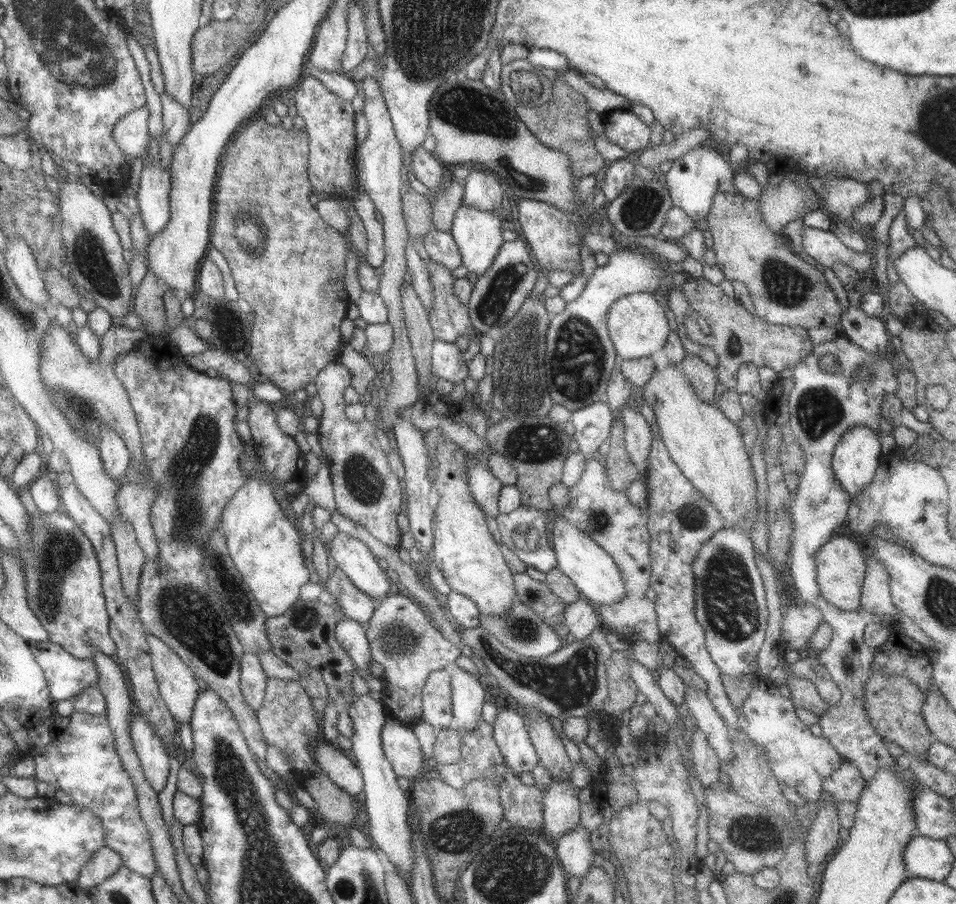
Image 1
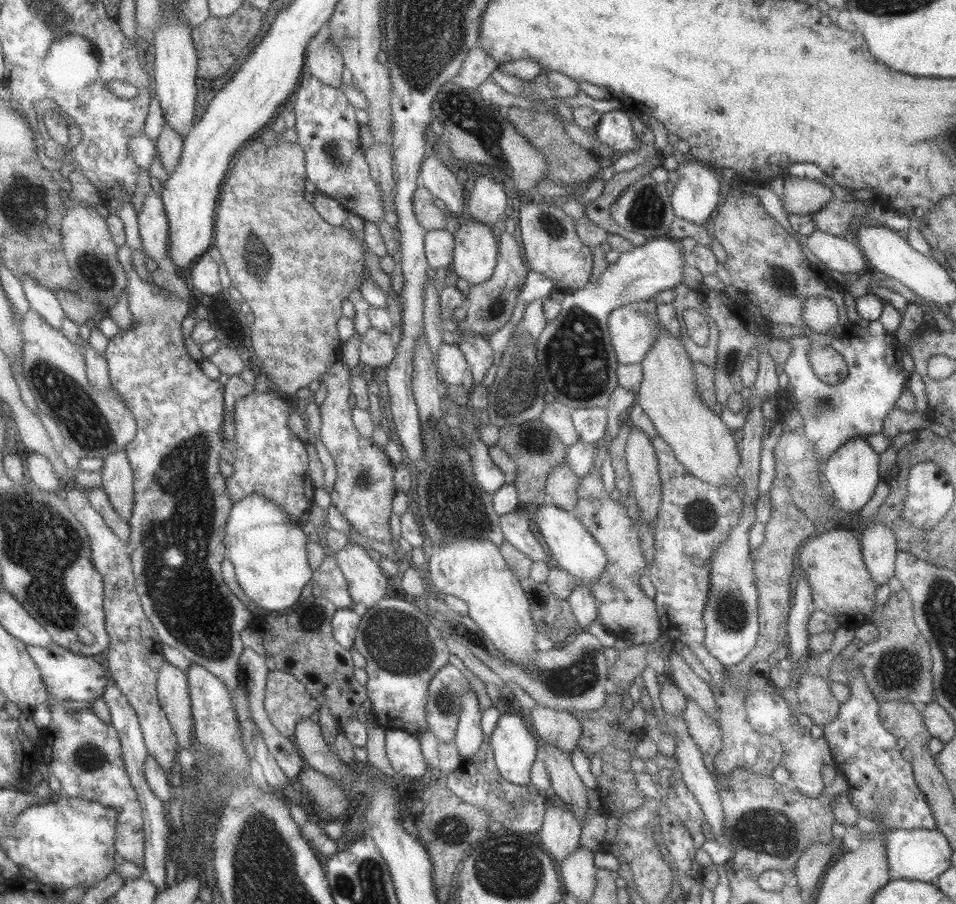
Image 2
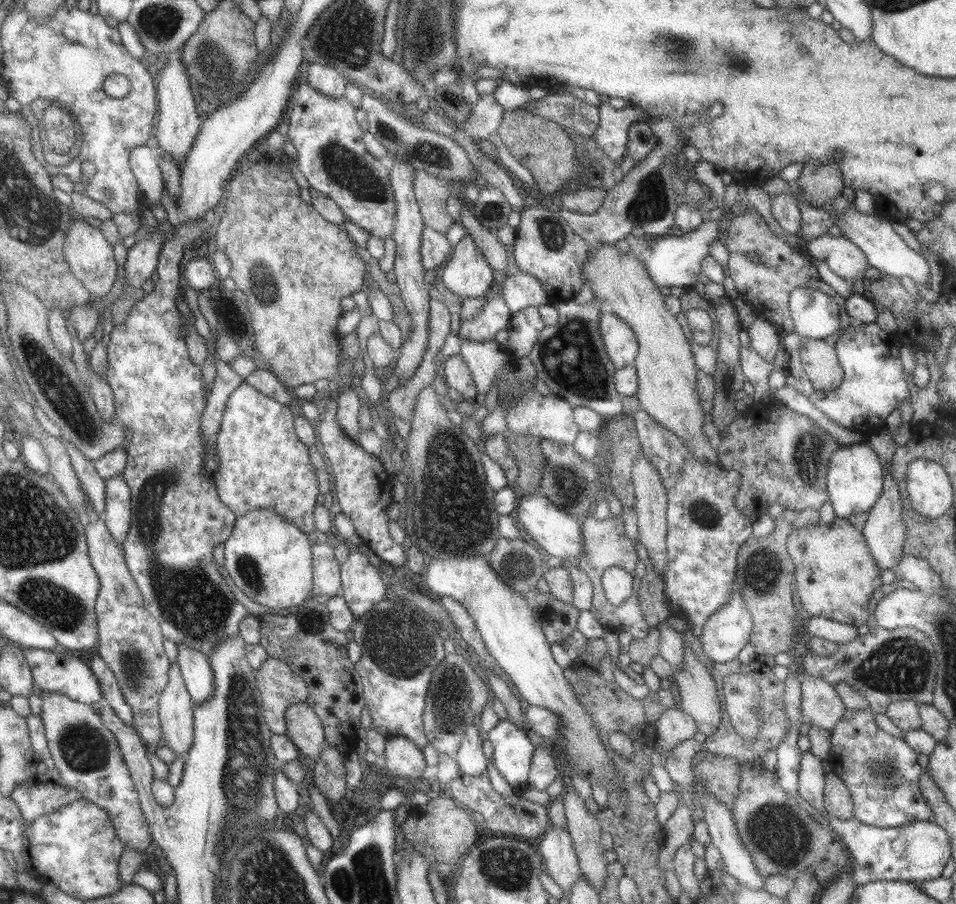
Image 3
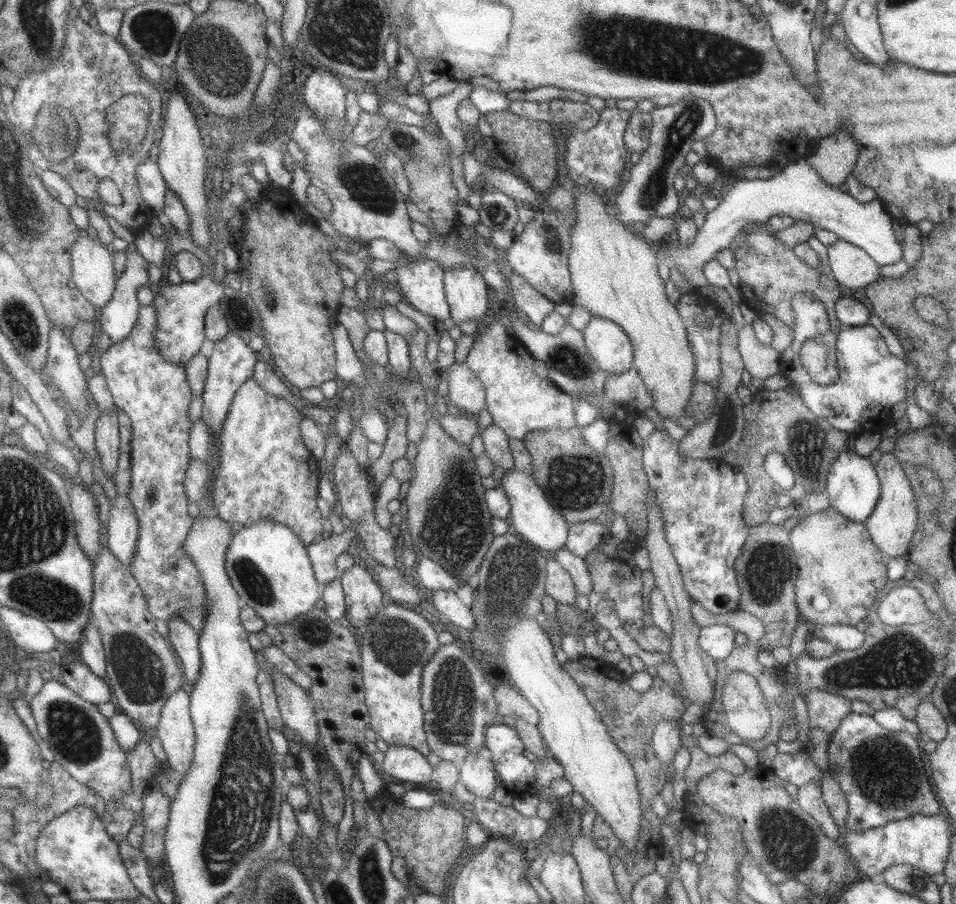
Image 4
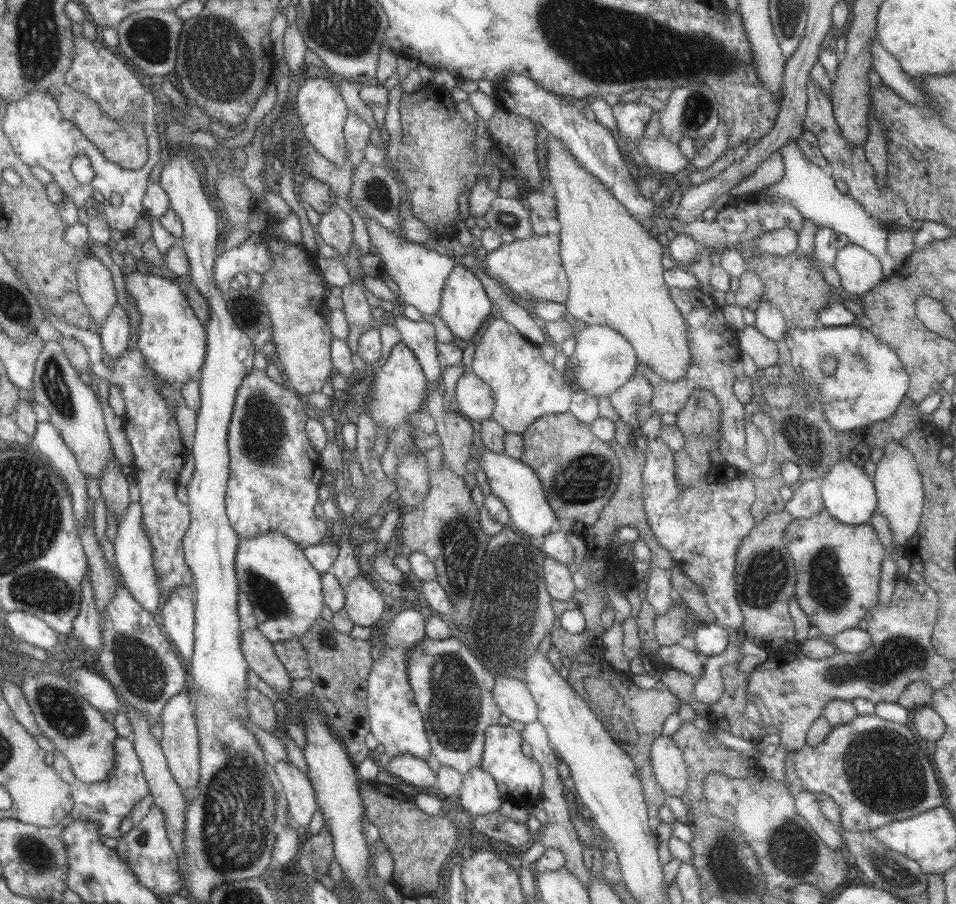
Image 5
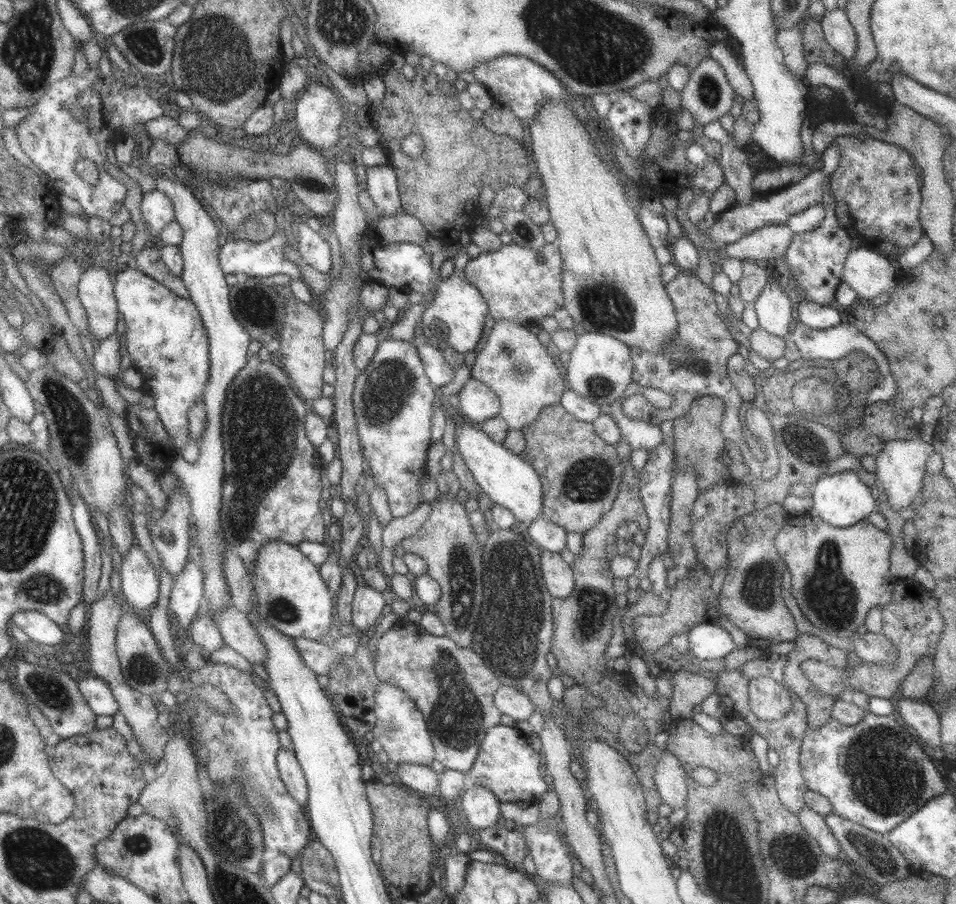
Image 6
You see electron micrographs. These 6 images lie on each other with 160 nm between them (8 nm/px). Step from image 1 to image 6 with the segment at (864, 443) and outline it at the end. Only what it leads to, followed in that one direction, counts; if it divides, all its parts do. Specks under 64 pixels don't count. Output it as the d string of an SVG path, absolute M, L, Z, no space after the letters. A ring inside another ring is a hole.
M851 470L820 475L810 488L810 499L812 504L810 513L815 514L825 524L845 528L865 519L870 512L875 512L878 498L858 479L856 472Z

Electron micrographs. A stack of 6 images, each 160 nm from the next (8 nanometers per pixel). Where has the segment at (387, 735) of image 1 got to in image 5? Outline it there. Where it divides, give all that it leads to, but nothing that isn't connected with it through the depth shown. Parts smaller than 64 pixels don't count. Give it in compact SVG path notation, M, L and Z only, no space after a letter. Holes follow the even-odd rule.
M386 756L383 766L395 778L401 778L413 786L430 788L436 784L436 771L431 770L426 761L414 756Z

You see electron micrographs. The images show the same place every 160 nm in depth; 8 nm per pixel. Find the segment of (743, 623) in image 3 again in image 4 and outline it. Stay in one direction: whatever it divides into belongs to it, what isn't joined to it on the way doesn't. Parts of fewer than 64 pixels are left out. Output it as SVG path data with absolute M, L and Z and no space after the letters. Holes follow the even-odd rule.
M722 622L705 626L699 630L698 646L709 658L713 660L723 660L723 658L727 658L729 652L735 648L734 635L735 632Z

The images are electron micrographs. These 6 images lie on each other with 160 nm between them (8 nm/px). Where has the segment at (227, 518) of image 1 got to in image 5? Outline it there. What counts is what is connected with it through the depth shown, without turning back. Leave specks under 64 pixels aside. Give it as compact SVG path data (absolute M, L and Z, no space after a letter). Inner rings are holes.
M266 532L253 538L241 538L235 553L234 569L238 592L245 594L251 604L257 630L269 643L301 639L303 633L320 618L323 608L320 574L305 558L304 552L280 532Z

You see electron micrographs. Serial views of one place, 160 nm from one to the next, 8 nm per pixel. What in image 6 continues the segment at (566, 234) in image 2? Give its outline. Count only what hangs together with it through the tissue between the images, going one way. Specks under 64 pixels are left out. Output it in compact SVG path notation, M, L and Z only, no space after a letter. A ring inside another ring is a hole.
M512 243L503 244L497 251L482 252L476 258L471 258L462 270L465 280L472 286L476 286L481 298L484 298L489 316L494 321L508 320L517 325L537 324L539 326L542 318L553 316L553 313L563 304L561 273L562 261L555 243L546 243L537 251L521 248Z

